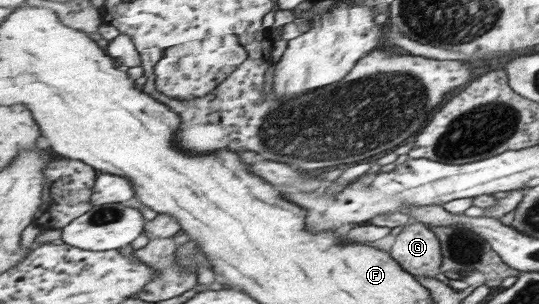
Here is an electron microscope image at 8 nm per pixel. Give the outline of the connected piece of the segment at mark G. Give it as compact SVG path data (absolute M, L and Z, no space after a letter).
M416 220L411 221L396 237L390 254L393 259L397 260L397 263L401 264L401 267L414 276L426 275L427 277L445 280L442 269L442 264L444 263L442 244L438 235L428 227L428 224L423 224Z

